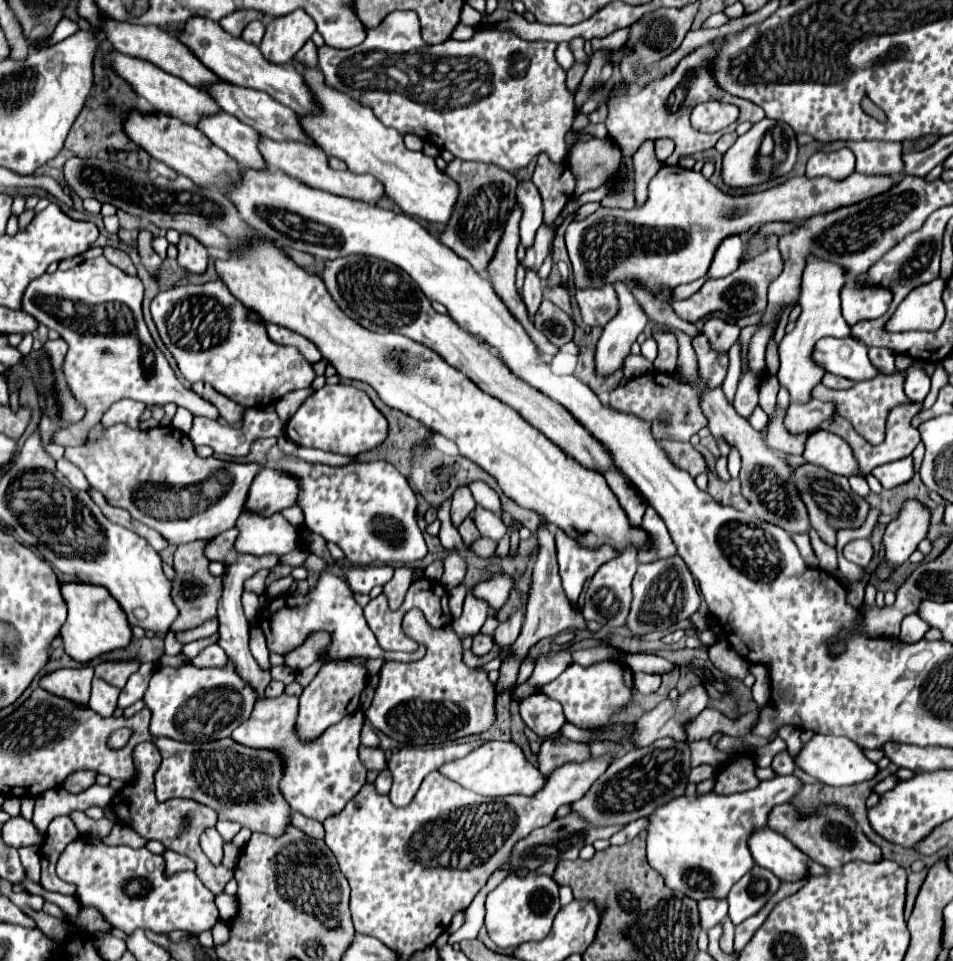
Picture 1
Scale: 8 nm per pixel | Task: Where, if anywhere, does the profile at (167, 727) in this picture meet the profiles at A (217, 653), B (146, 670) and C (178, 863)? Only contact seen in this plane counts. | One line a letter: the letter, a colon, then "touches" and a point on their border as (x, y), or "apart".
A: touches (208, 667)
B: touches (148, 682)
C: apart

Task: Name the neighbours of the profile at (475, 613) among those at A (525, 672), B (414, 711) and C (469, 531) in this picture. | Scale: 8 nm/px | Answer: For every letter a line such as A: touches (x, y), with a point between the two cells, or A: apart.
A: apart
B: touches (455, 633)
C: apart

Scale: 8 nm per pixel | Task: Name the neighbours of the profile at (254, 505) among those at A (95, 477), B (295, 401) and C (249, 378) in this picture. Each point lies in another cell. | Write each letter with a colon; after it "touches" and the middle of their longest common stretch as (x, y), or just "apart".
A: touches (248, 490)
B: apart
C: apart

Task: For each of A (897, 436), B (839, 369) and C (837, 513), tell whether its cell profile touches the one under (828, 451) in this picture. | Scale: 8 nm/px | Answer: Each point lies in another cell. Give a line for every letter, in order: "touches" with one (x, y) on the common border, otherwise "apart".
A: touches (848, 446)
B: apart
C: touches (826, 469)

